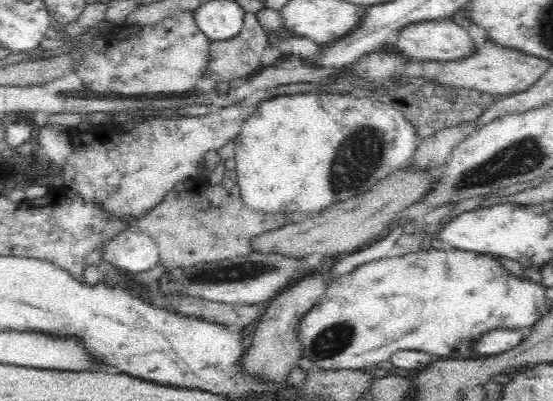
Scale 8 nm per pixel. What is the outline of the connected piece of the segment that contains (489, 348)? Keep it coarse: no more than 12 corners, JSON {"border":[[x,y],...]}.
{"border":[[532,327],[491,330],[475,342],[477,354],[496,355],[513,350]]}

